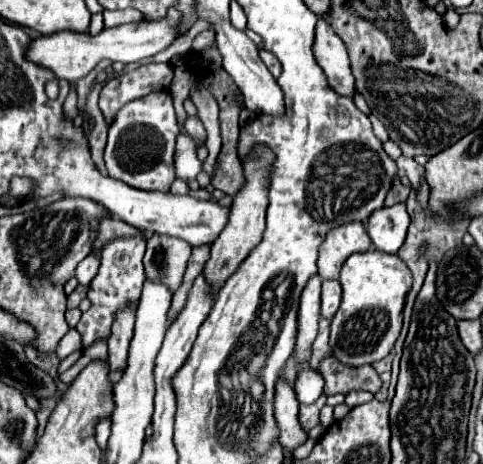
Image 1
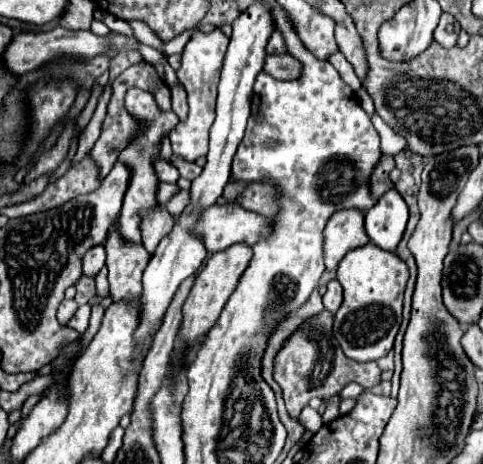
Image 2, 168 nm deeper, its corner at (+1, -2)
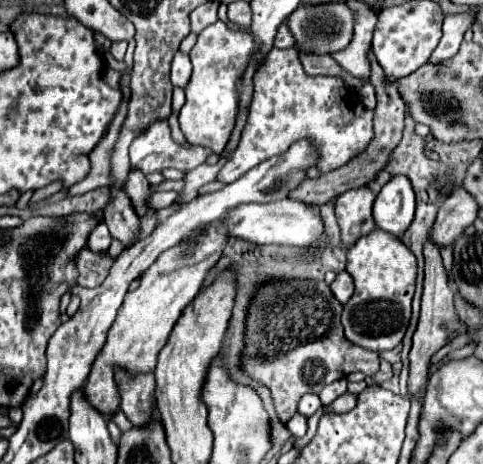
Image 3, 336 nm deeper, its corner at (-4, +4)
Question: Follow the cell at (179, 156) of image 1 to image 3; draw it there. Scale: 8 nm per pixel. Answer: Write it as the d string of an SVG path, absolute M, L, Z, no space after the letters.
M226 23L208 25L190 51L192 75L186 85L186 103L180 109L180 129L192 145L204 145L220 155L228 143L238 115L238 81L250 63L254 39L246 31L232 31Z

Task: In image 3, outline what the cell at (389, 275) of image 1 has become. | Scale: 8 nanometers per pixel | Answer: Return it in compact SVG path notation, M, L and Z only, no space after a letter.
M374 229L370 235L360 237L348 249L346 271L356 283L356 291L342 311L342 325L346 337L352 343L378 353L400 345L412 313L410 305L416 281L414 253L392 233Z

